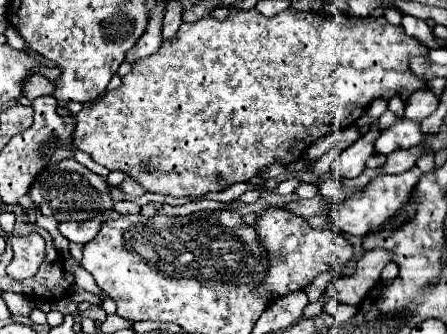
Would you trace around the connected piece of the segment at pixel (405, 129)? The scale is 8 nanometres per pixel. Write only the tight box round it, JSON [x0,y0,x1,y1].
[376,118,424,154]

